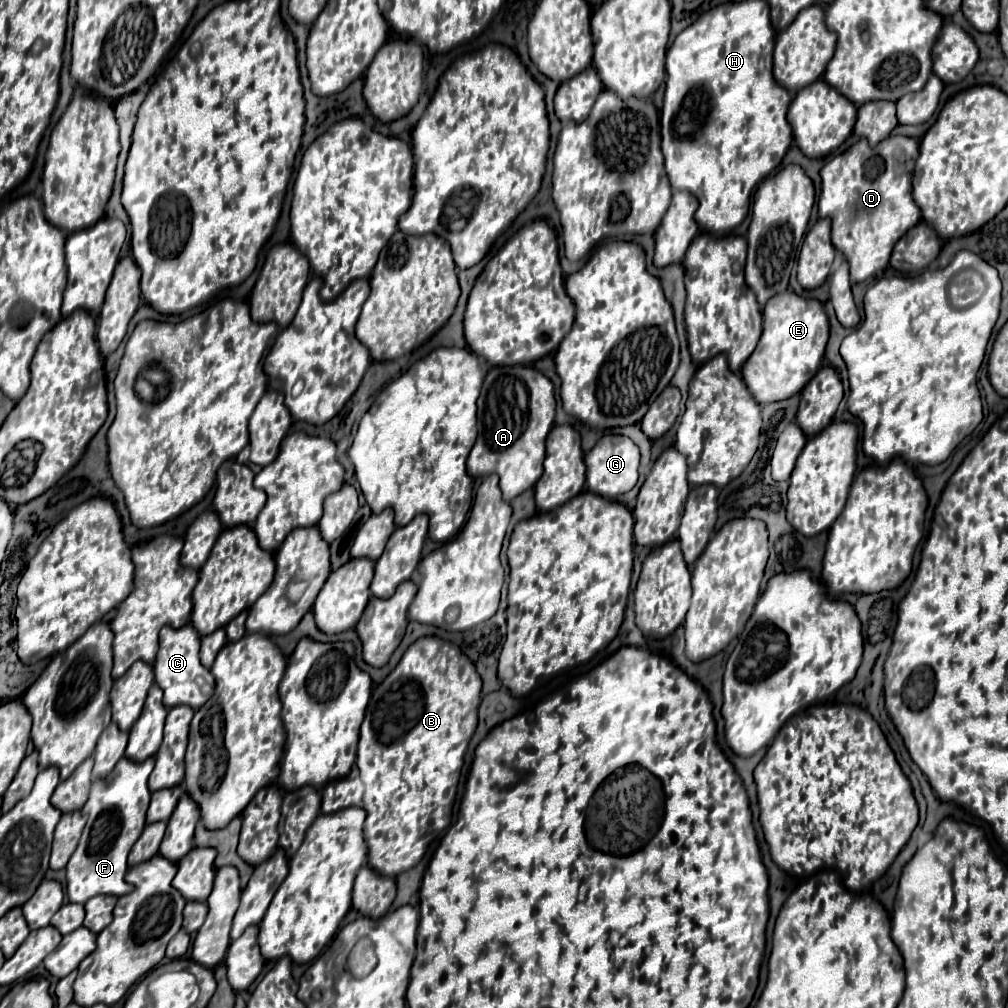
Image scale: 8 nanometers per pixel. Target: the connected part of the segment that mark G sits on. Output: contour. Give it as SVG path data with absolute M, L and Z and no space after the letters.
M605 434L597 444L585 454L587 464L587 488L599 496L615 498L619 494L629 492L637 484L637 468L639 468L639 450L637 446L621 436L621 434Z

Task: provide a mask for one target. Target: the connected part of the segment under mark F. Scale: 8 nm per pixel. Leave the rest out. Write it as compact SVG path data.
M121 758L121 762L117 762L113 774L105 782L93 782L89 800L81 808L81 812L87 814L87 824L83 828L77 850L67 862L69 902L85 904L97 894L123 896L133 890L125 882L127 854L135 840L141 836L141 830L145 828L145 812L151 796L147 788L147 778L153 766L153 758L147 758L145 762L131 762L127 758Z

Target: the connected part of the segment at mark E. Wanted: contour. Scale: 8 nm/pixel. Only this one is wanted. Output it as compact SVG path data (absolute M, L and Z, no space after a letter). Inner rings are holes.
M785 290L785 292L775 294L773 298L769 298L769 302L763 308L763 334L761 334L761 340L759 340L755 352L749 356L749 360L741 368L741 376L743 376L749 392L753 394L753 398L759 404L769 404L769 402L777 402L777 400L787 400L793 394L801 392L803 386L813 378L813 374L821 366L827 338L829 338L829 320L827 320L823 304L819 300L801 298L791 290Z

